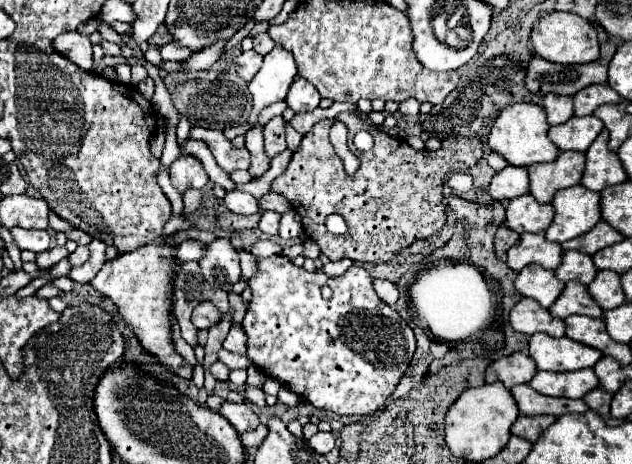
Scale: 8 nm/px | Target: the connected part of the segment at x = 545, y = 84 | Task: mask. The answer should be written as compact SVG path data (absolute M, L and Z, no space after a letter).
M612 41L600 47L600 57L586 65L558 65L540 57L532 57L526 69L526 87L530 93L544 97L546 93L574 95L592 83L606 83L608 63L616 53Z

